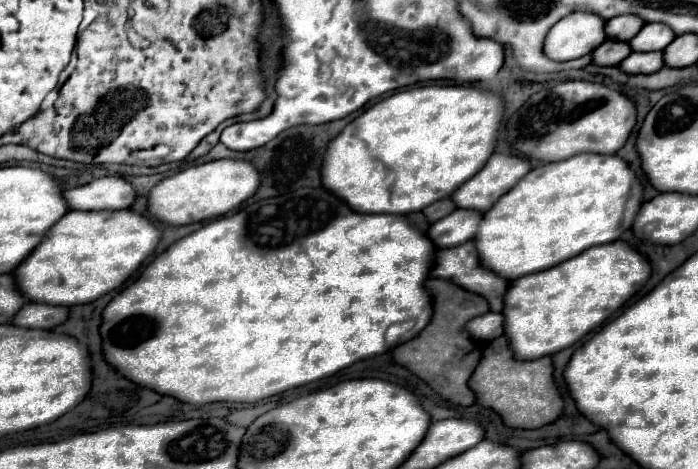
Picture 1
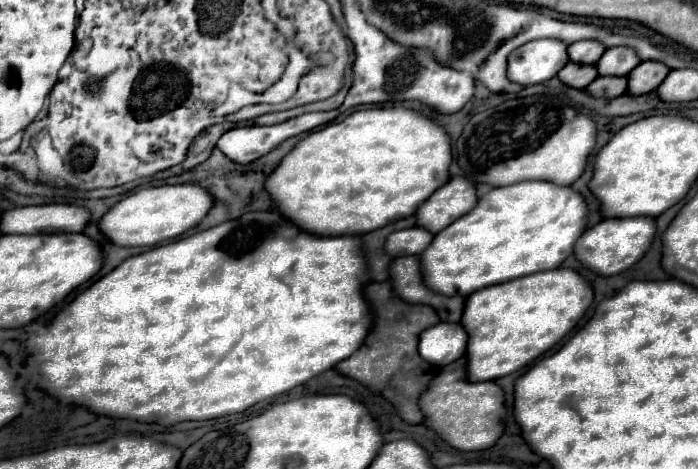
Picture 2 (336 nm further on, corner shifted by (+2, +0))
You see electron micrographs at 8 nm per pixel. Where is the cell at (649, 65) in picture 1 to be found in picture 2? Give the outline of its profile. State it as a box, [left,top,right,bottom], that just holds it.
[588,77,628,97]

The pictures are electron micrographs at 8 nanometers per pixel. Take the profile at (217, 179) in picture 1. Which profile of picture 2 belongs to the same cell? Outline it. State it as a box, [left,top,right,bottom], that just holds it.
[100,183,214,247]

